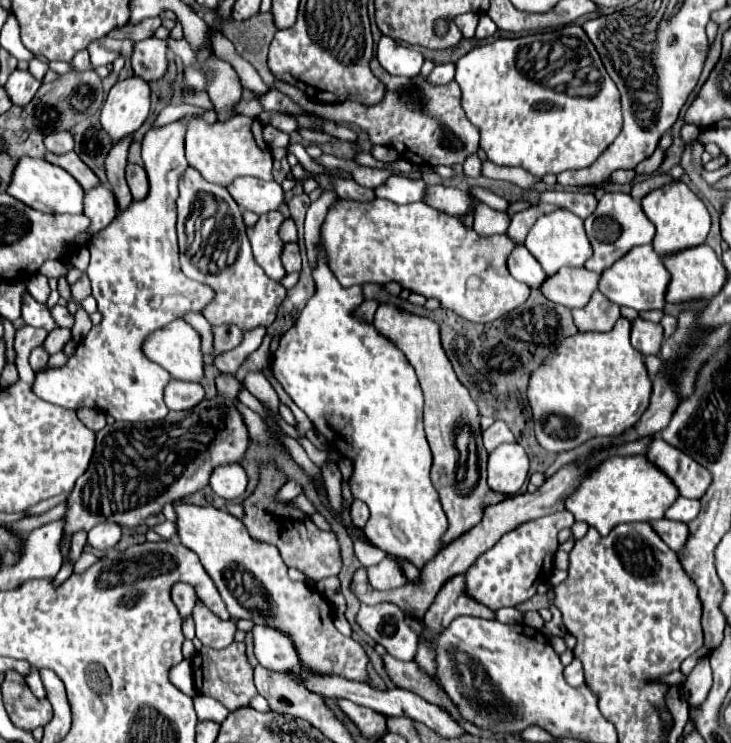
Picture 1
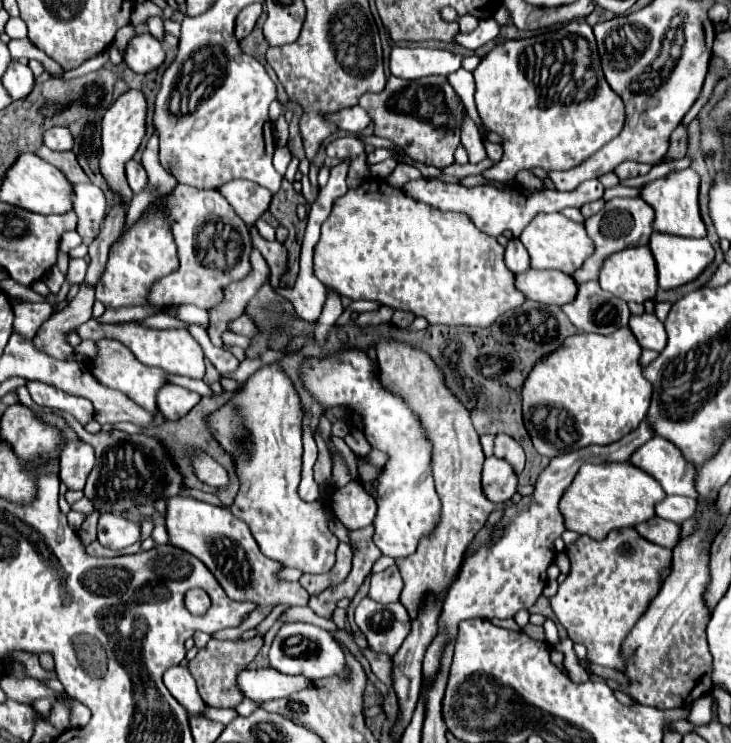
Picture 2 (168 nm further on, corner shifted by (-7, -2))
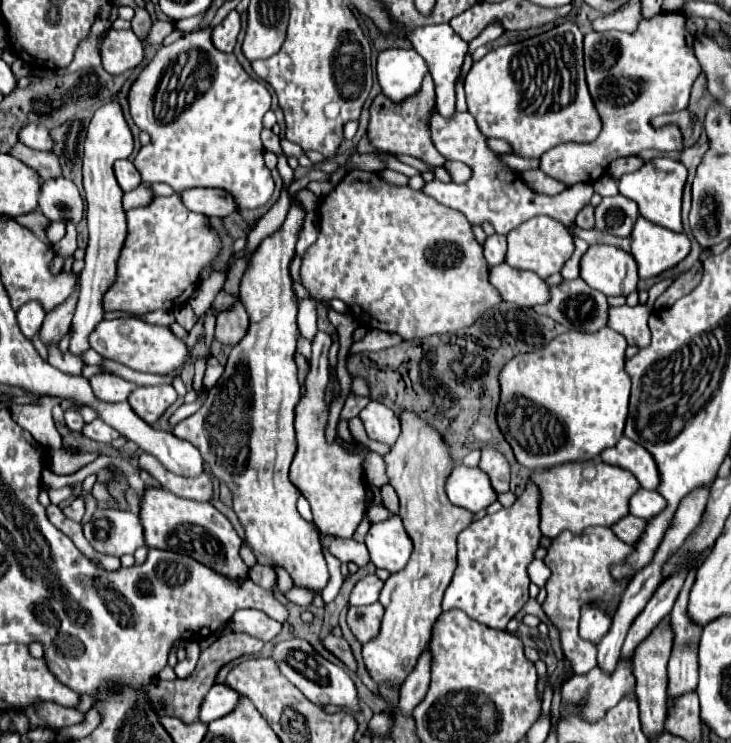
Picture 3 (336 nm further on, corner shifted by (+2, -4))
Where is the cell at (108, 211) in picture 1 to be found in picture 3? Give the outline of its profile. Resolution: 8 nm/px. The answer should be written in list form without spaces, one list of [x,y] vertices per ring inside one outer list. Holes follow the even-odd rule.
[[[59,177],[41,183],[39,207],[49,221],[71,221],[79,223],[83,219],[83,197],[73,181]]]

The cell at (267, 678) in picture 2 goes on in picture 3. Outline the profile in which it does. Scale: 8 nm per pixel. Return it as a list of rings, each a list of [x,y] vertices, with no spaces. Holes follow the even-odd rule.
[[[217,683],[203,699],[199,719],[203,723],[211,723],[219,717],[225,717],[227,713],[233,711],[233,705],[237,705],[237,701],[241,701],[241,693],[237,689],[233,689],[227,683]]]

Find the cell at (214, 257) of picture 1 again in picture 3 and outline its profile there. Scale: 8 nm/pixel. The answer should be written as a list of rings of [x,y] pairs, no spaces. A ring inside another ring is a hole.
[[[155,197],[149,205],[127,211],[127,239],[117,259],[117,281],[105,293],[105,311],[127,311],[127,313],[149,313],[157,309],[177,309],[189,301],[201,283],[203,269],[215,269],[215,261],[223,249],[219,233],[211,227],[209,219],[201,213],[185,209],[181,197]]]

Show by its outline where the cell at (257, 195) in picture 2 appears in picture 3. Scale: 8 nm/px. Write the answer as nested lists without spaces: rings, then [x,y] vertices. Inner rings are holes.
[[[189,189],[181,193],[187,209],[209,217],[227,217],[237,213],[237,203],[223,189]]]

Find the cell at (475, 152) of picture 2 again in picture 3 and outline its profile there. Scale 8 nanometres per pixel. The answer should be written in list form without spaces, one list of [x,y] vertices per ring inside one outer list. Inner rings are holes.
[[[449,25],[419,27],[409,35],[409,41],[413,43],[415,51],[419,55],[423,55],[431,67],[431,75],[433,75],[435,91],[437,91],[437,111],[445,119],[453,117],[453,113],[455,113],[455,79],[459,75],[463,57],[467,53],[467,41],[461,41],[461,37],[457,37],[457,33],[453,33],[453,29]]]

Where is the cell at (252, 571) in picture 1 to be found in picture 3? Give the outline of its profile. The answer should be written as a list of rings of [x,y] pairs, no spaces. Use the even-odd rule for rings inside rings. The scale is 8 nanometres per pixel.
[[[147,489],[141,499],[141,523],[145,529],[145,543],[155,549],[171,549],[193,557],[205,567],[221,573],[229,581],[241,583],[249,575],[249,567],[239,555],[241,537],[211,503],[199,503],[177,497],[165,489]]]

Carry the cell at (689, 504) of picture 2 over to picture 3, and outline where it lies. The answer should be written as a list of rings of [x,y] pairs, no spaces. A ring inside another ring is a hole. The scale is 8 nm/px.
[[[639,489],[629,501],[629,511],[635,517],[649,519],[649,517],[655,517],[657,513],[661,513],[661,509],[665,509],[665,499],[657,491]]]

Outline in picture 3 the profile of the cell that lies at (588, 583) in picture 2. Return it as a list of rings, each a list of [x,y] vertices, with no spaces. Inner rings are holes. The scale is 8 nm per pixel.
[[[591,527],[585,529],[583,535],[573,535],[571,531],[563,531],[551,541],[547,549],[545,563],[551,569],[551,577],[545,585],[547,599],[543,603],[543,611],[551,619],[551,623],[559,629],[561,647],[565,657],[571,659],[575,673],[589,673],[597,665],[597,647],[591,641],[581,639],[579,635],[579,613],[583,605],[597,605],[605,613],[613,615],[619,607],[621,593],[625,585],[629,585],[629,577],[615,579],[611,577],[613,565],[623,565],[627,557],[633,553],[633,545],[625,545],[609,527]]]

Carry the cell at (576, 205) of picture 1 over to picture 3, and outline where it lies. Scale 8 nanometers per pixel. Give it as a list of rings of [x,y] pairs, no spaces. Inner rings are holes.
[[[593,205],[583,207],[583,209],[577,213],[575,223],[577,223],[581,229],[593,229],[593,223],[595,223],[595,217],[593,217]]]

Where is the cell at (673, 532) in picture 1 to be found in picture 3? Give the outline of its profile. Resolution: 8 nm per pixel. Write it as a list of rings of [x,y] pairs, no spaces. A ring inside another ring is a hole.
[[[627,515],[621,521],[617,521],[611,529],[613,529],[613,533],[617,533],[617,537],[621,541],[625,541],[629,545],[635,545],[641,539],[641,533],[645,533],[645,525],[647,525],[645,519]]]

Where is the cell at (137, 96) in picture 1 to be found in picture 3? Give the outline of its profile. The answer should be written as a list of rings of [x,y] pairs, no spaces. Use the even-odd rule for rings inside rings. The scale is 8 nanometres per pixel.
[[[111,101],[97,109],[93,115],[87,139],[85,139],[85,157],[83,157],[83,187],[85,187],[85,201],[87,201],[87,223],[89,223],[89,245],[85,253],[85,267],[81,271],[81,295],[77,303],[77,311],[73,317],[73,337],[69,351],[77,357],[81,357],[81,351],[89,349],[87,335],[93,331],[93,327],[101,321],[103,309],[101,309],[101,297],[109,289],[109,285],[115,281],[115,261],[119,257],[119,251],[123,247],[127,225],[125,225],[125,209],[121,205],[123,191],[117,185],[113,163],[117,159],[127,159],[133,153],[133,135],[131,129],[123,117],[123,109],[119,101]]]

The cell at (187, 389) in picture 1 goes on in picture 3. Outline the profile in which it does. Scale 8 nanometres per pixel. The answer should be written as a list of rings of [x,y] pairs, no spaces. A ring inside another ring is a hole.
[[[171,385],[137,387],[129,395],[129,405],[149,425],[153,425],[175,401],[177,401],[177,391]]]

